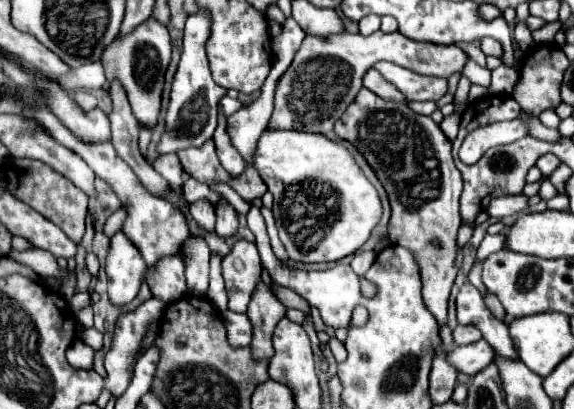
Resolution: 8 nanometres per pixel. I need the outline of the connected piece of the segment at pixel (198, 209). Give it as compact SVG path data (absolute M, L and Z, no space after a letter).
M200 198L196 202L190 204L190 212L194 216L194 220L206 228L206 230L214 230L214 222L216 222L216 214L214 214L214 206L210 200Z

